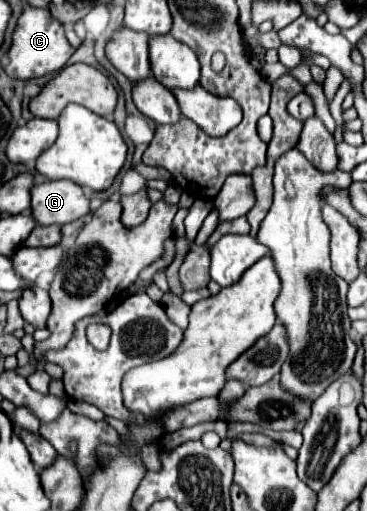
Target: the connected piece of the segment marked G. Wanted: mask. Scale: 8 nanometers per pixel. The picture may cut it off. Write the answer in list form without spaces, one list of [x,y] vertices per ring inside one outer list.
[[[40,181],[32,187],[32,217],[38,225],[64,225],[90,213],[90,197],[72,181]]]

